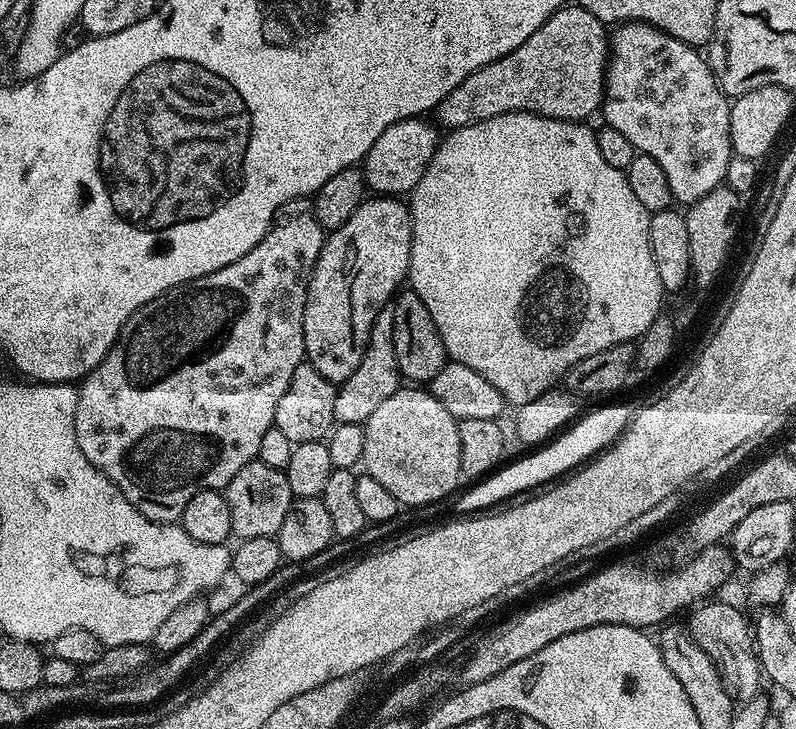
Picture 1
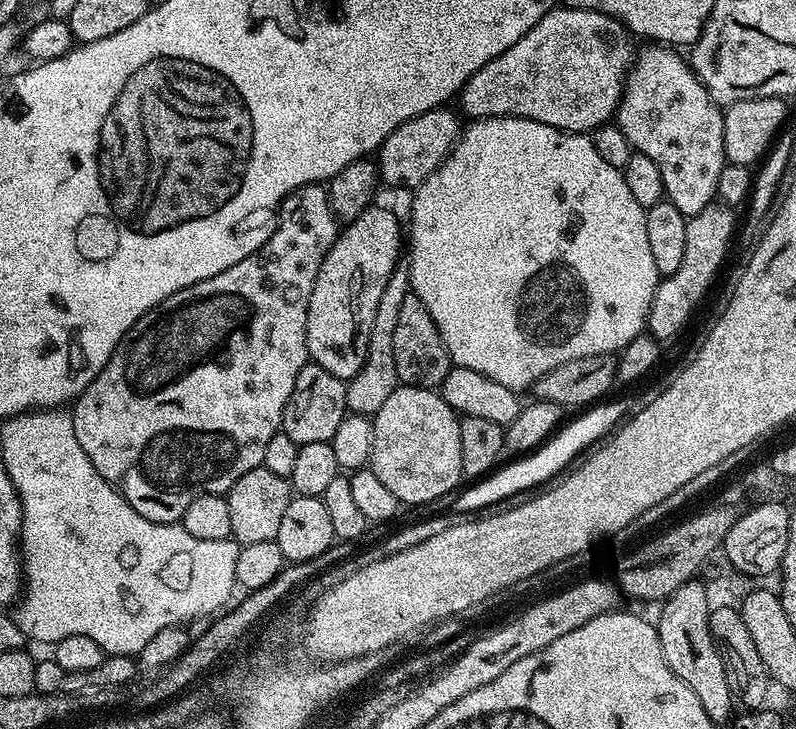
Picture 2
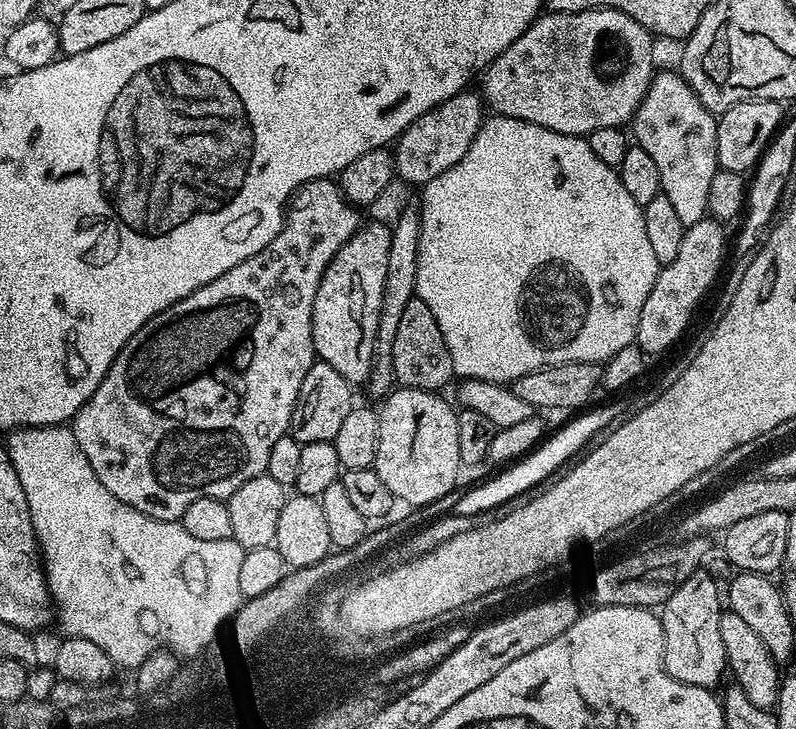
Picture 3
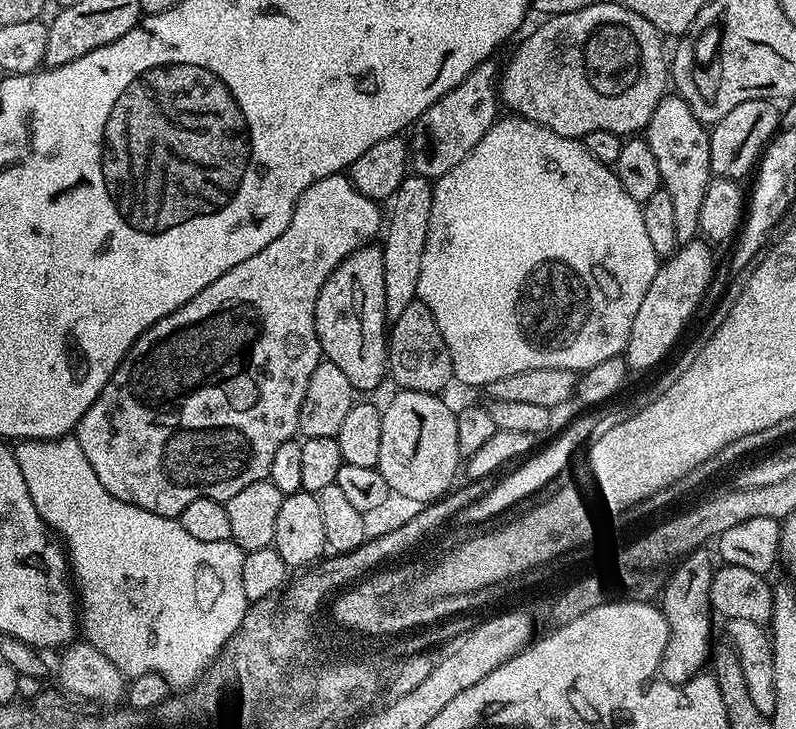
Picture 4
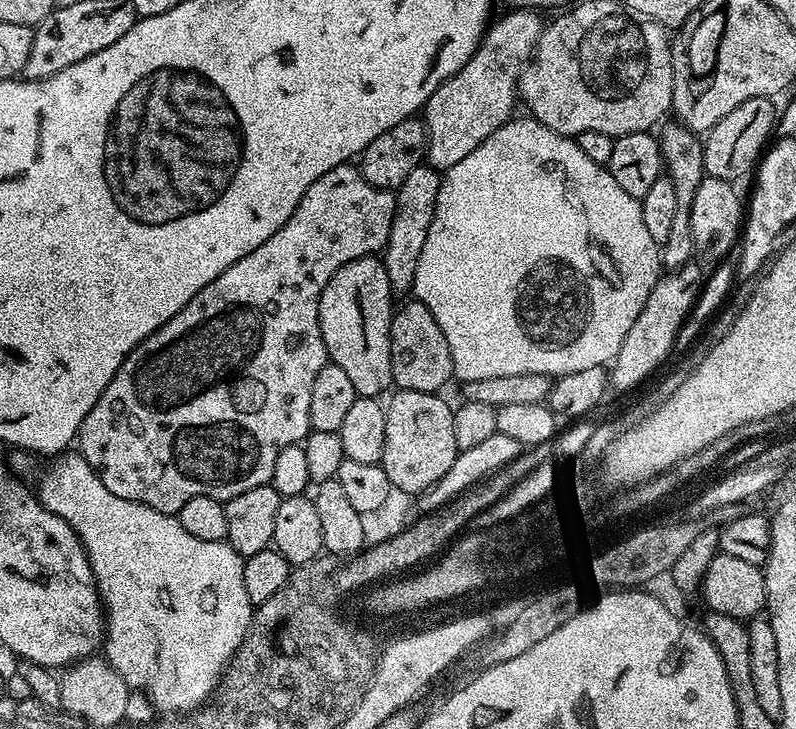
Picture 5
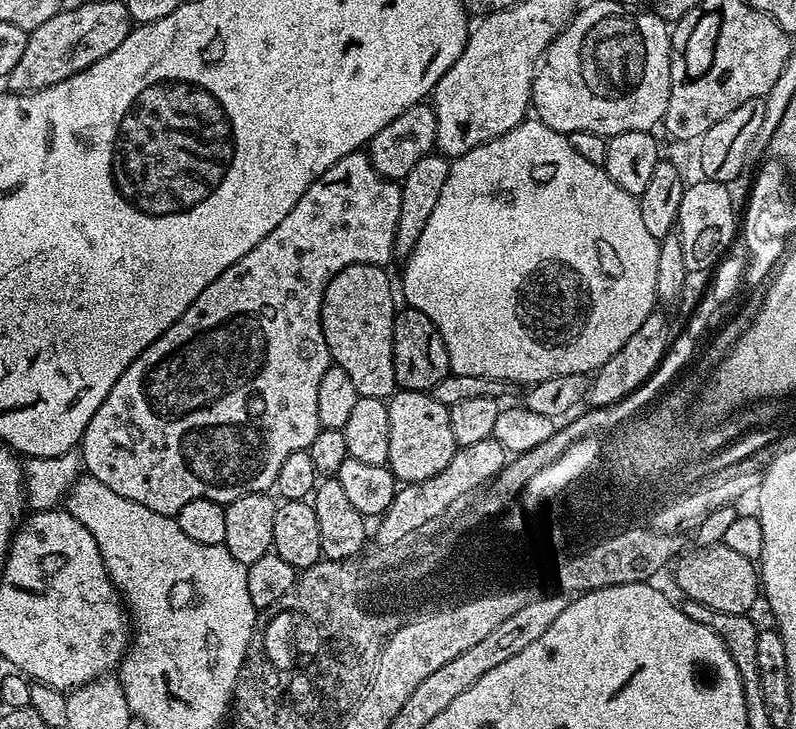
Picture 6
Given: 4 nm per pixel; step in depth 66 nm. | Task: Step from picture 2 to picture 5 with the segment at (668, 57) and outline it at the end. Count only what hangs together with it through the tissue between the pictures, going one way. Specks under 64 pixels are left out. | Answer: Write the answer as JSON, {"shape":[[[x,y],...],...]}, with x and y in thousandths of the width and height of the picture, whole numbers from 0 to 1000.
{"shape":[[[853,167],[843,169],[835,169],[828,177],[827,191],[829,210],[834,214],[834,236],[839,246],[847,250],[847,261],[852,261],[852,288],[847,294],[842,326],[832,336],[832,362],[835,369],[853,370],[872,351],[869,343],[872,329],[867,326],[867,283],[872,277],[872,263],[877,261],[887,237],[884,235],[884,199],[877,191],[876,182],[867,180]]]}

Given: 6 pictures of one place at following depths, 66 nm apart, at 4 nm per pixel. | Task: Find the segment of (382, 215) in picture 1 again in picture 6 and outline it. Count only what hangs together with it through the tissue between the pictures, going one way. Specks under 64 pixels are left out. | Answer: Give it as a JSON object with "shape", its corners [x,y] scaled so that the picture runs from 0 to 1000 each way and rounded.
{"shape":[[[446,362],[445,365],[435,365],[425,376],[420,376],[420,381],[410,392],[410,403],[405,409],[402,440],[405,442],[405,453],[410,464],[410,475],[417,487],[417,499],[423,505],[435,508],[435,514],[445,523],[445,535],[450,535],[452,543],[486,550],[500,532],[497,514],[495,513],[495,486],[492,484],[492,454],[495,453],[495,436],[500,427],[500,412],[497,417],[496,409],[492,407],[492,384],[482,373],[486,372],[476,362]]]}

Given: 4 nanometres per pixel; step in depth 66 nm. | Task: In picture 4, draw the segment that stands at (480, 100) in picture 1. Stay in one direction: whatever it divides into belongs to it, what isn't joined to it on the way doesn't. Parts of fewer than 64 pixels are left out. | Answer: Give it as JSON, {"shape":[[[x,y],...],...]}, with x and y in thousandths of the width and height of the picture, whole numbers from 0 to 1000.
{"shape":[[[751,3],[746,8],[736,8],[736,14],[721,14],[721,19],[701,19],[690,22],[678,33],[653,62],[648,66],[648,73],[638,82],[638,89],[631,93],[631,103],[626,110],[626,132],[639,150],[639,155],[647,156],[661,165],[670,165],[672,170],[686,173],[686,178],[696,178],[696,184],[731,189],[741,184],[741,178],[766,178],[776,184],[780,189],[793,188],[795,184],[808,182],[813,176],[827,140],[834,136],[842,121],[842,82],[834,77],[834,60],[832,47],[807,19],[796,19],[796,14],[786,14],[771,3]]]}

